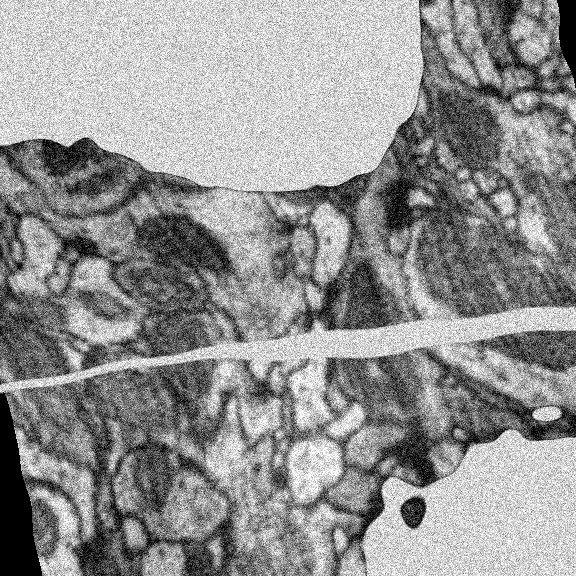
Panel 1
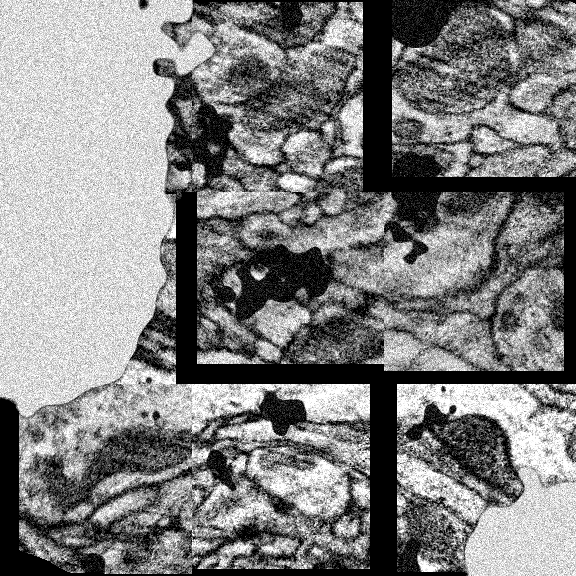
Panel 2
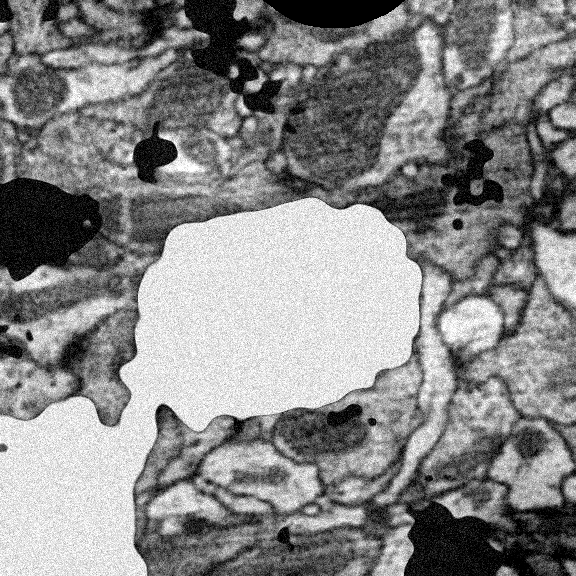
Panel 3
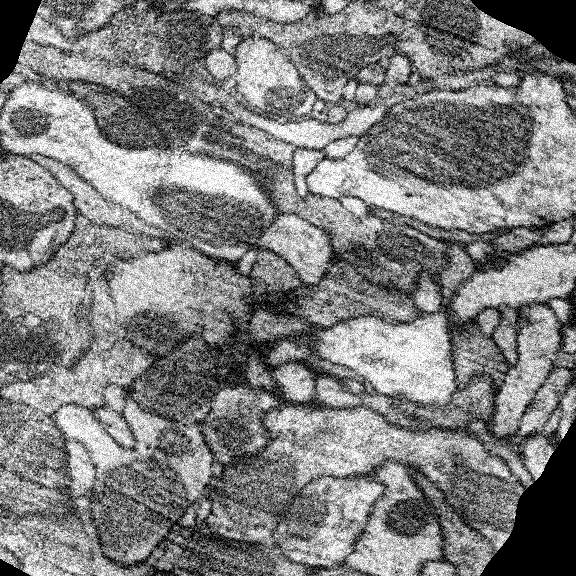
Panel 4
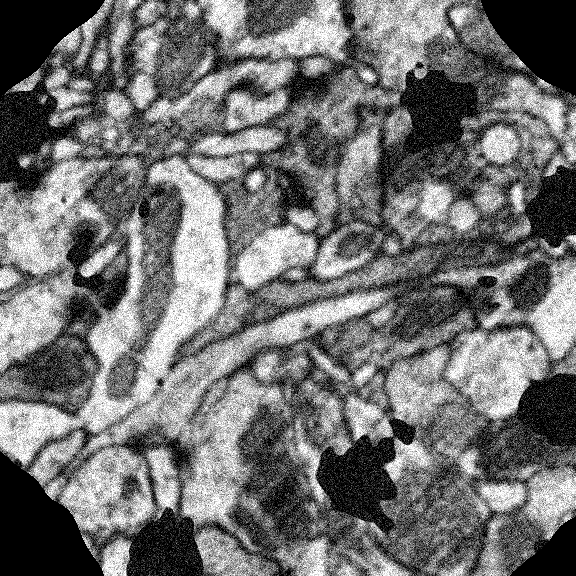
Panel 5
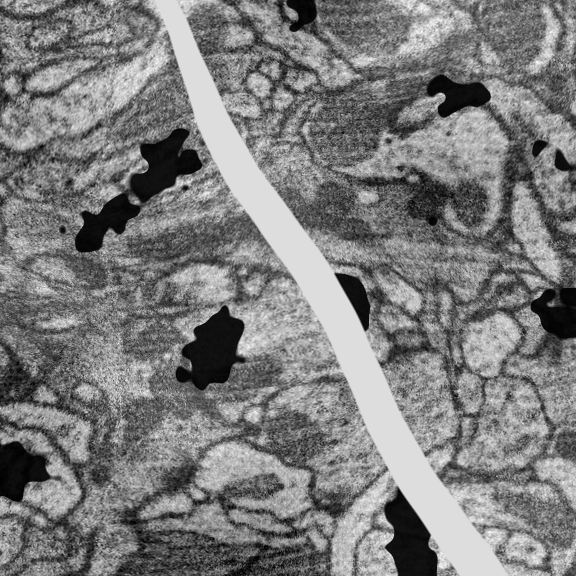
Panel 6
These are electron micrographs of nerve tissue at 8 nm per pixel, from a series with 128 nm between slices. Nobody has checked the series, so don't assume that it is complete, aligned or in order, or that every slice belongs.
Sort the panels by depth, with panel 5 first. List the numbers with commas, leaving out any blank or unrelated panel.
5, 2, 4, 1, 3, 6

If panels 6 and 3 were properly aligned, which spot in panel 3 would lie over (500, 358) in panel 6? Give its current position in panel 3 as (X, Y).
(478, 356)

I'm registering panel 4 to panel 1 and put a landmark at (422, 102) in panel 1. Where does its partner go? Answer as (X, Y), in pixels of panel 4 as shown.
(270, 78)

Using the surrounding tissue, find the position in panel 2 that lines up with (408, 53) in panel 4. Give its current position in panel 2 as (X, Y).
(189, 515)

